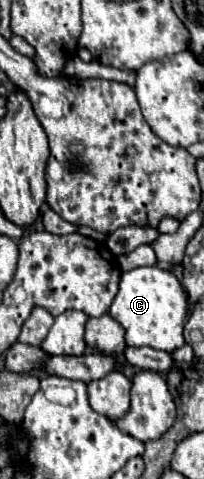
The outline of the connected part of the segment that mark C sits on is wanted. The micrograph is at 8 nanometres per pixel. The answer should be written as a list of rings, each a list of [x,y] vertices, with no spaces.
[[[152,265],[122,273],[120,291],[110,307],[110,315],[126,329],[126,343],[130,347],[152,347],[170,353],[184,345],[182,329],[188,309],[188,293],[180,279],[172,271]]]

